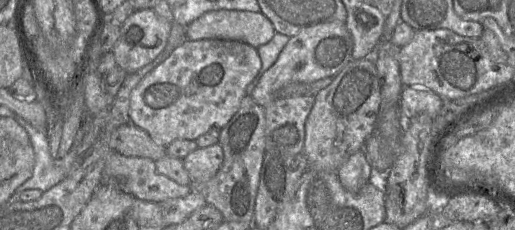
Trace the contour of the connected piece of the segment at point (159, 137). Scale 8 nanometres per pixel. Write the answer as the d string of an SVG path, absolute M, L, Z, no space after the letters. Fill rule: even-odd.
M202 39L186 40L182 45L176 48L170 56L156 66L151 72L145 75L141 81L132 90L130 95L129 117L130 122L135 126L145 130L160 145L167 147L176 139L196 140L199 136L209 131L211 128L222 129L238 111L242 99L248 95L246 88L256 78L261 70L262 62L257 48L235 40L226 39Z

